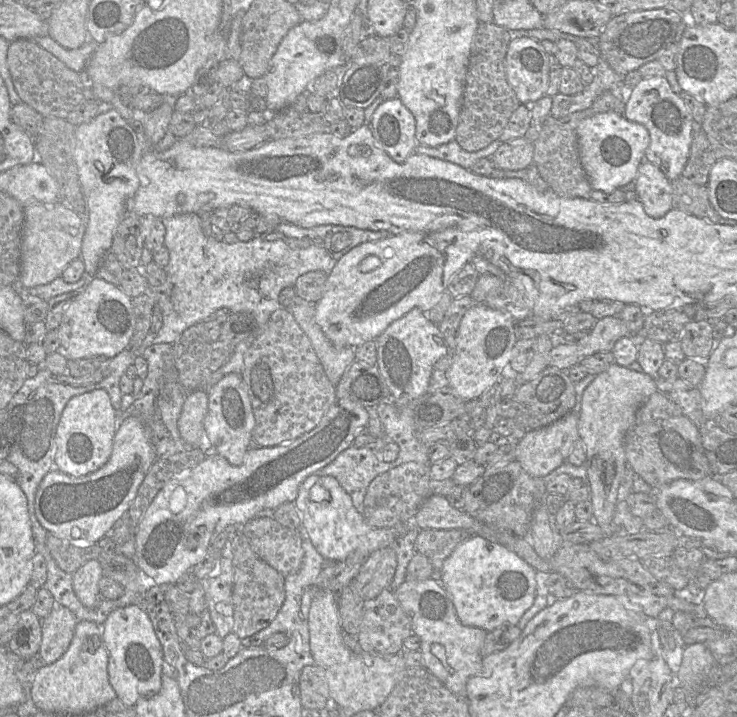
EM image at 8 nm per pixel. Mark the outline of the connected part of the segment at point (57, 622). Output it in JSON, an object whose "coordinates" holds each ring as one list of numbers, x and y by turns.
{"coordinates":[[55,603,49,615,42,619,39,656,44,663,54,663,67,651,77,623,77,617,67,607]]}

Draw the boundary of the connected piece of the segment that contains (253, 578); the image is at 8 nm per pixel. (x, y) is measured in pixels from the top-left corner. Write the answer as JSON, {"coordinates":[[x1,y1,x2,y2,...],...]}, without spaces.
{"coordinates":[[242,533,230,540,223,557,232,559,234,569,232,632,245,639,266,628,276,617,285,600,285,577,255,554]]}

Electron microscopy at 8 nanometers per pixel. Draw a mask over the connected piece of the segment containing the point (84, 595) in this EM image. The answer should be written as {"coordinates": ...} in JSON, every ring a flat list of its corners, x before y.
{"coordinates":[[97,559,87,561,73,573,73,589,84,606,95,608,101,600,105,600,99,591,102,577,102,566]]}

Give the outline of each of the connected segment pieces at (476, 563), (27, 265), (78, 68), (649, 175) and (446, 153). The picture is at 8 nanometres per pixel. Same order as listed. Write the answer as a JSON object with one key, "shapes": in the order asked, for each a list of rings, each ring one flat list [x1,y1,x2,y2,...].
{"shapes":[[[470,536,444,561,441,584,451,596,465,626,491,631,502,624,517,624,536,597,536,571,506,546,481,536]],[[62,201,24,208,19,283,23,288,45,285,60,277,67,265,80,257,86,230,84,220]],[[50,35,32,38,40,47,54,55,63,62,69,69,83,74,86,70,89,60,98,45,92,40,88,40,77,49,67,49,57,43]],[[643,160,638,167,634,191,645,213,652,218,663,217,672,209,671,181,647,160]],[[497,139,484,149,477,152,467,152,463,150,455,140,453,140,437,147,428,147,418,144,414,153,444,160,464,169,471,170,472,166,479,159,490,158,501,144,502,142]]]}

